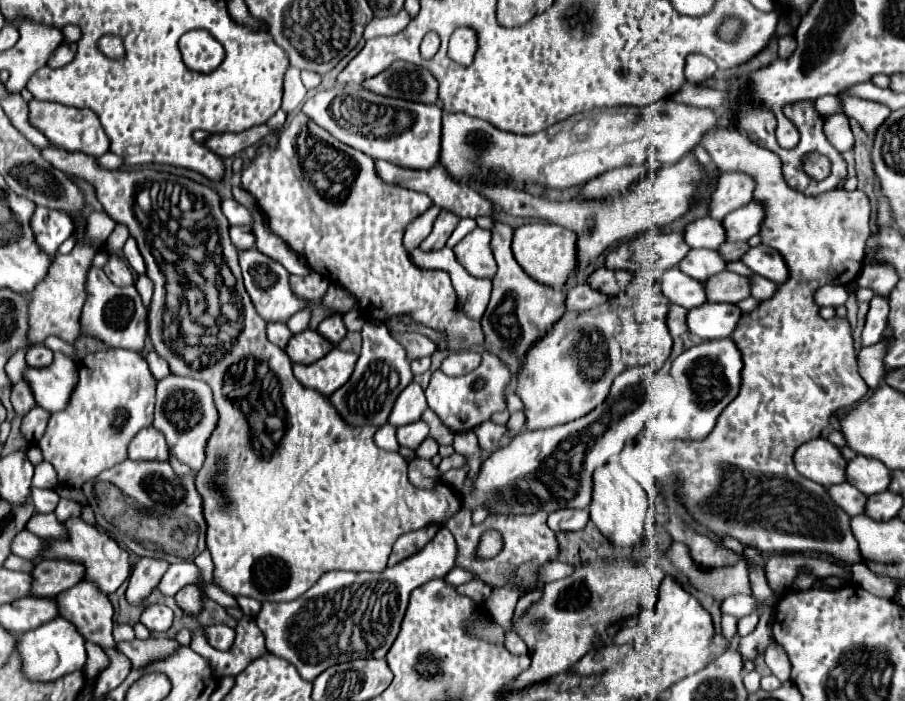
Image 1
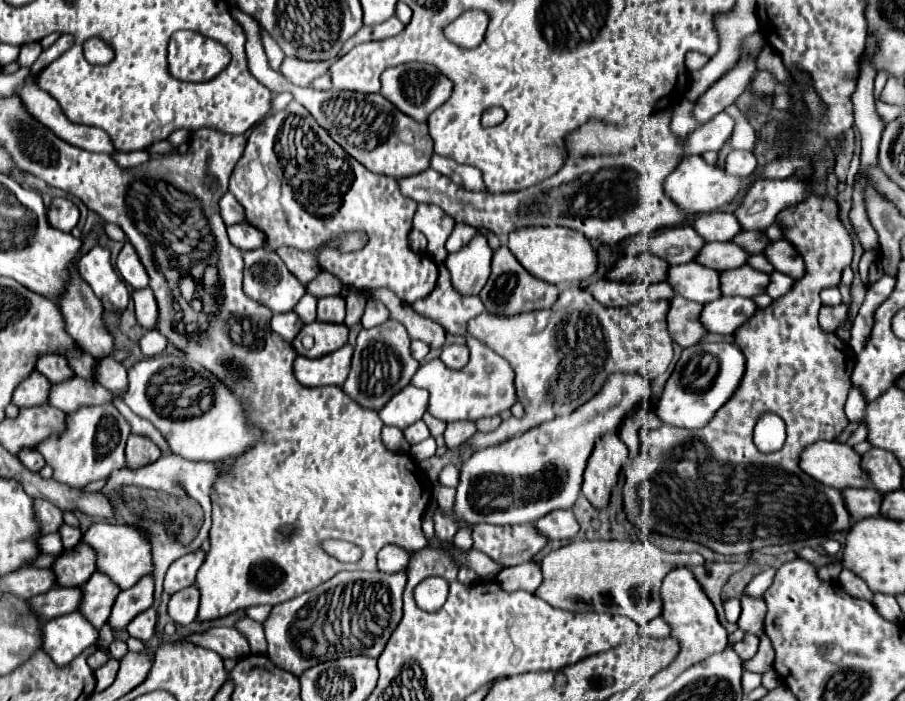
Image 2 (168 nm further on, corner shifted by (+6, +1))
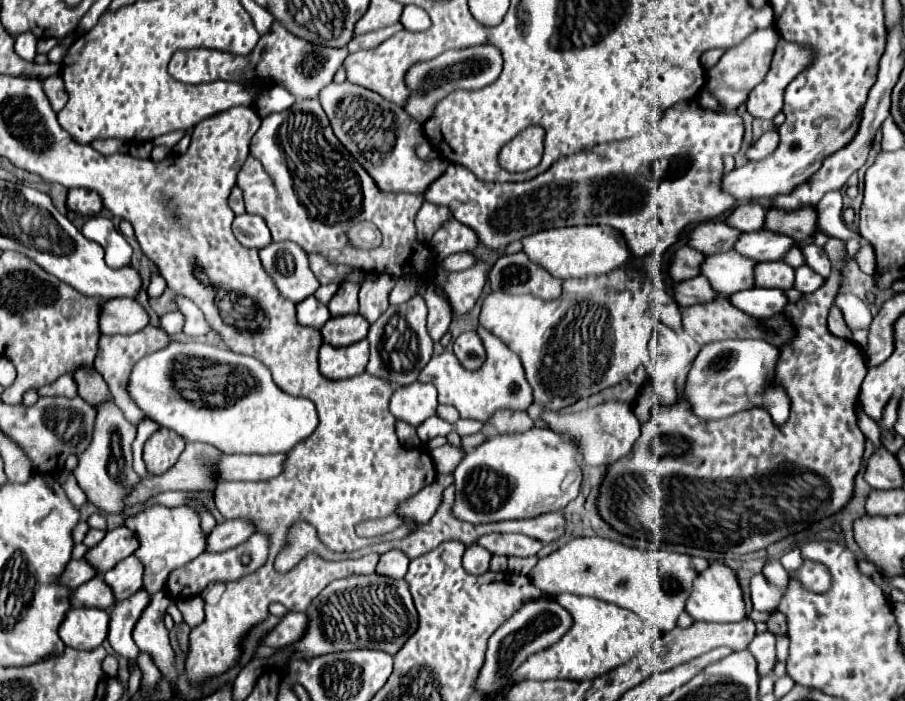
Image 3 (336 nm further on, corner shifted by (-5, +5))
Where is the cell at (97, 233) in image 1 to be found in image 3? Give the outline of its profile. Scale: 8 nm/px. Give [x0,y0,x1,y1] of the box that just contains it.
[99,299,149,335]

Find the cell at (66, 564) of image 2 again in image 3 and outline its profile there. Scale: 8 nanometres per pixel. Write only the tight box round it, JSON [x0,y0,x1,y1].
[85,527,135,575]

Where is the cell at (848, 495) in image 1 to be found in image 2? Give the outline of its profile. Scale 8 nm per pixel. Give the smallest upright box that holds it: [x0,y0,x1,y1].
[842,487,882,521]

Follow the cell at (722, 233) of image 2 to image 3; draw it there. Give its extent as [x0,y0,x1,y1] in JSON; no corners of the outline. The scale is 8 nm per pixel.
[725,203,765,233]

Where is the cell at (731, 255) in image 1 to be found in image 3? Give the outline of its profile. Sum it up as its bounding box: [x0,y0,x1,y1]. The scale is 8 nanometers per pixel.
[763,207,817,245]

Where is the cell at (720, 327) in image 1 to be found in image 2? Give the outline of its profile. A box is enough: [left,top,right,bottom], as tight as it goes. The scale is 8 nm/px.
[702,297,756,335]

